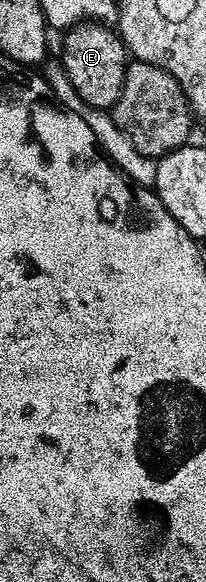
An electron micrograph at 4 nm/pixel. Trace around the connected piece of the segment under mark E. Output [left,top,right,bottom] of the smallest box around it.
[64,23,130,109]

